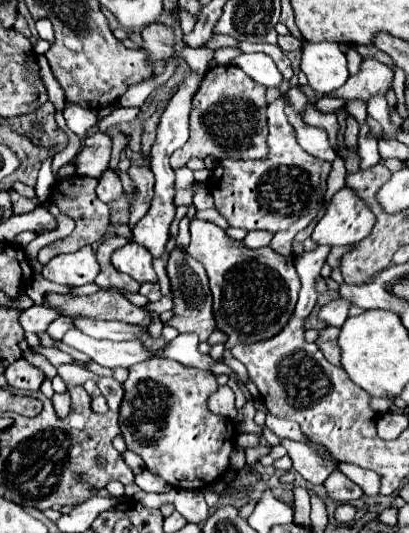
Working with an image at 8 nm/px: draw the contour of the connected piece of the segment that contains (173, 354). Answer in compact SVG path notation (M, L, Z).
M181 333L167 345L163 355L167 359L179 361L183 365L207 371L207 367L211 367L211 363L217 363L217 361L213 357L209 357L209 355L203 355L198 346L199 340L195 333Z

